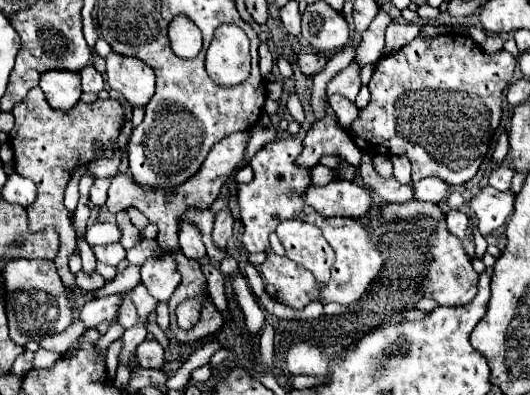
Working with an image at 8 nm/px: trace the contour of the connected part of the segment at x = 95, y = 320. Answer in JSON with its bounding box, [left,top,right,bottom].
[80,295,120,329]

